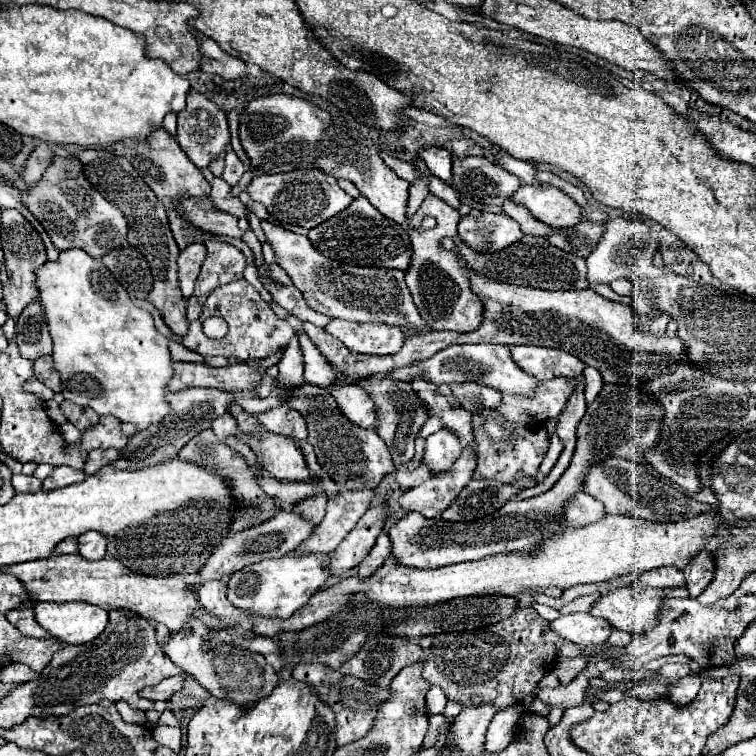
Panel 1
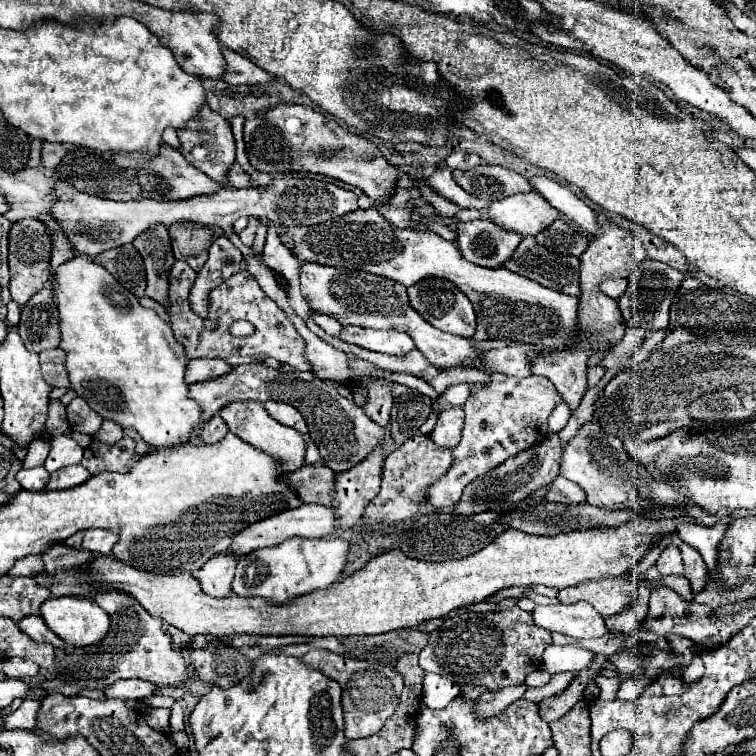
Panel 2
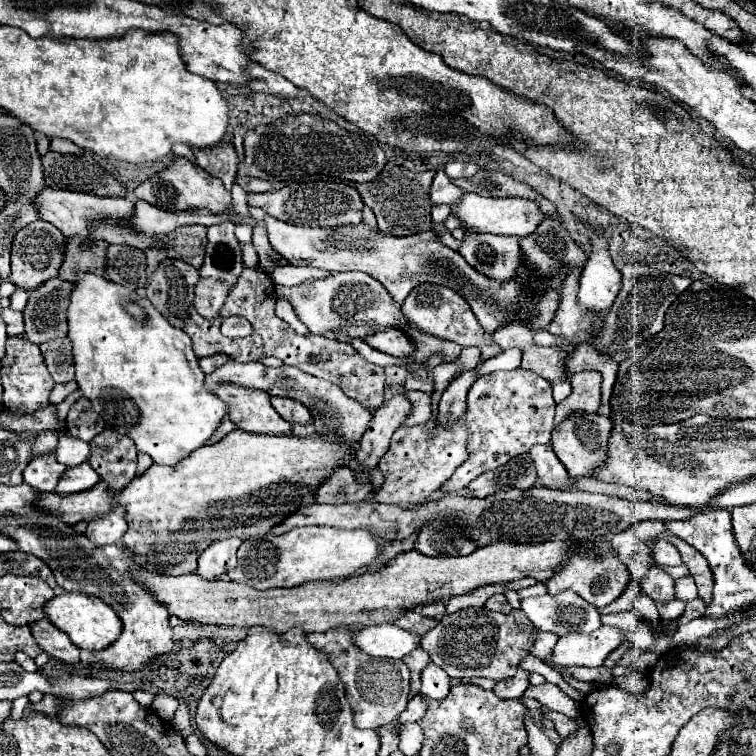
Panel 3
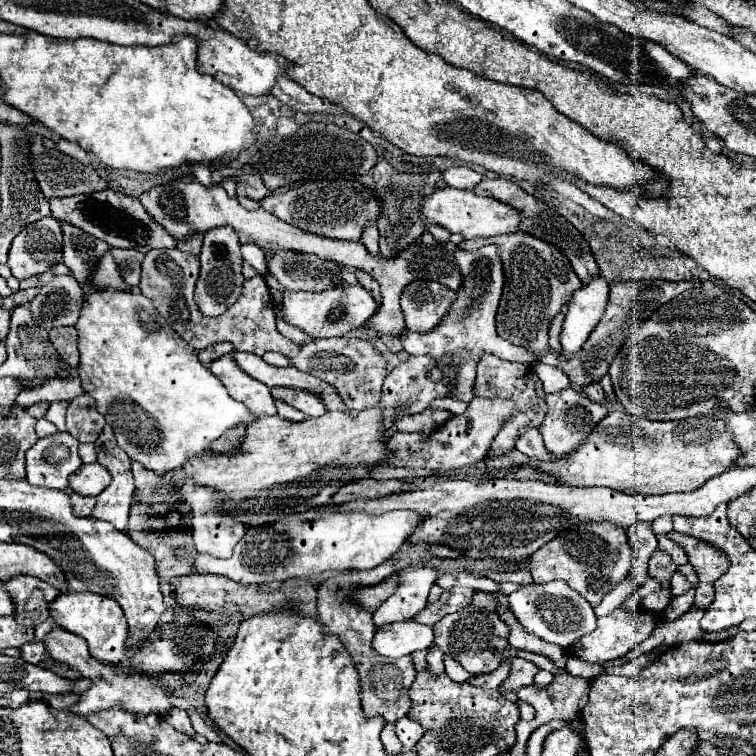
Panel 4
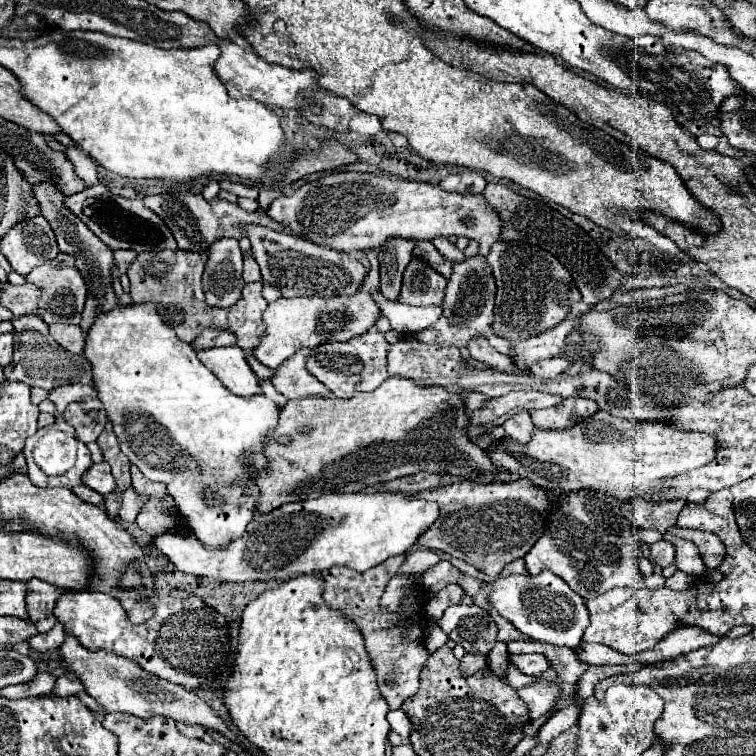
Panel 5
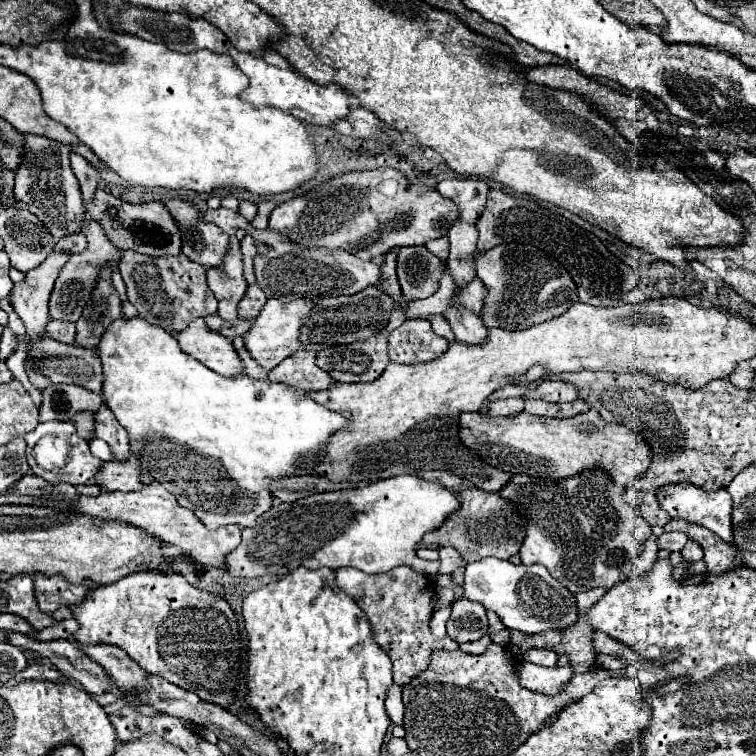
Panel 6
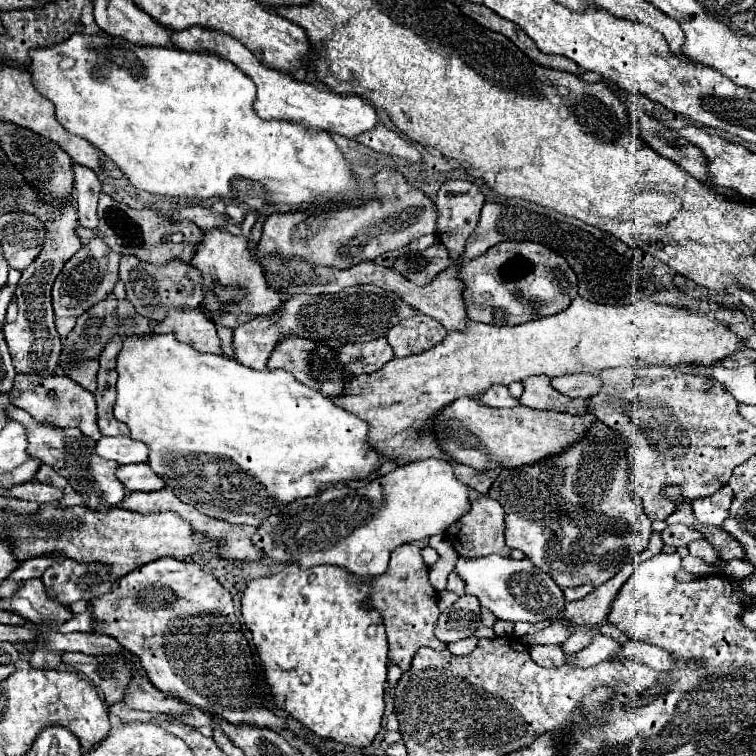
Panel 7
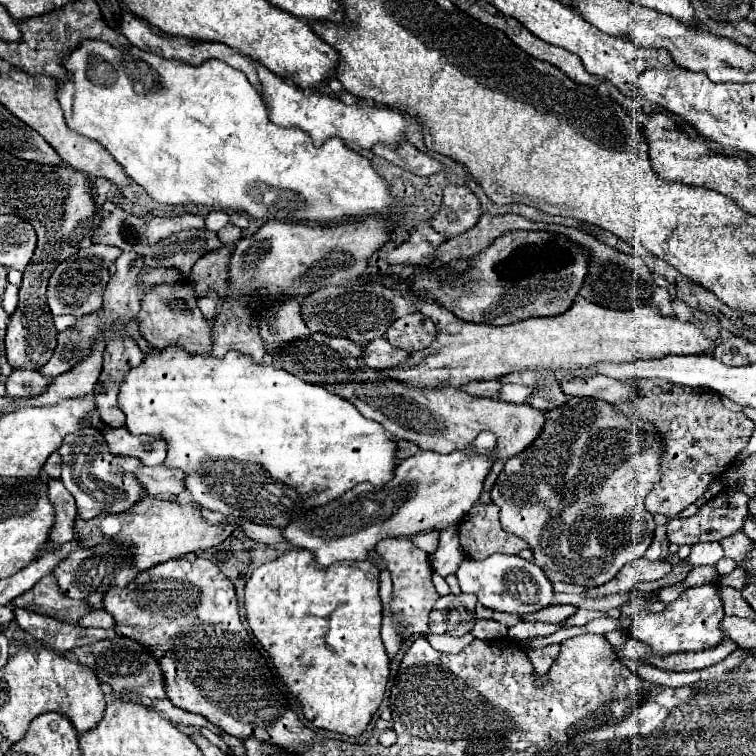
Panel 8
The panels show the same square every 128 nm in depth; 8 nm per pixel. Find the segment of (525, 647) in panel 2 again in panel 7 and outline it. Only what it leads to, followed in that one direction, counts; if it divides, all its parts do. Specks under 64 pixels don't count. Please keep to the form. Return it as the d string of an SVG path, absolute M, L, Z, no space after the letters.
M460 596L460 600L454 602L452 612L440 616L436 624L436 638L450 644L474 636L480 626L480 602L474 596Z

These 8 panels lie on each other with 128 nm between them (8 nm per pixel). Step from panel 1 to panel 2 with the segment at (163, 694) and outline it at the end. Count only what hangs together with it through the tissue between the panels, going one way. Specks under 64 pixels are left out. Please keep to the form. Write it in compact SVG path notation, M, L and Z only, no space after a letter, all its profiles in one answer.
M124 680L124 682L114 682L108 690L104 690L104 694L108 698L132 698L132 700L138 700L138 698L146 698L146 696L152 696L154 694L154 684L150 682L142 682L142 680Z

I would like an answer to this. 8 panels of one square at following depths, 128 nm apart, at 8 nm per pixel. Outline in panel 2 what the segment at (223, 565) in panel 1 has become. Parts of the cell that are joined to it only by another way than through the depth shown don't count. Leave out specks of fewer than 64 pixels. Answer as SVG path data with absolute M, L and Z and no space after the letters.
M302 504L298 508L286 510L282 514L268 516L260 522L254 522L252 526L246 526L244 530L240 530L232 538L232 544L230 544L228 552L234 554L234 556L246 556L246 554L250 554L254 550L260 550L260 548L278 546L288 538L324 538L326 534L330 534L334 530L334 522L336 522L336 518L334 518L332 508L322 506L322 504Z

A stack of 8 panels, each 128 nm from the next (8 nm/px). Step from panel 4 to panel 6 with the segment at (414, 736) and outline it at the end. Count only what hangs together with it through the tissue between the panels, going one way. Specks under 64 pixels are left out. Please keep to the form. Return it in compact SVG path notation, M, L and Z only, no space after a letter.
M396 684L390 686L388 698L386 698L386 714L392 720L392 724L402 724L402 720L404 720L404 706L402 706L402 698L400 698L400 688Z

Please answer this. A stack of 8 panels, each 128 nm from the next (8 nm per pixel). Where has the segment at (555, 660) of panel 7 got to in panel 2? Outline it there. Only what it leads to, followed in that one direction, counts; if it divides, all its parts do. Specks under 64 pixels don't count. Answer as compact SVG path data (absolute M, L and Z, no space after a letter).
M508 686L508 690L500 690L498 694L484 692L478 696L474 710L480 714L480 718L494 718L496 714L504 712L512 702L520 700L526 692L526 686Z

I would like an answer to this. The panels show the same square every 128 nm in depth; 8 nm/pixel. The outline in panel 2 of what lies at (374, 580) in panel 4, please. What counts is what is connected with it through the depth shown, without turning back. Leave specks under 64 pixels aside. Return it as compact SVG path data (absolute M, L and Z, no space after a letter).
M310 650L302 656L304 664L328 674L330 680L338 682L342 688L342 710L344 710L344 734L348 740L352 738L368 738L376 734L388 716L396 710L396 702L404 688L400 674L396 674L394 666L382 666L376 662L358 662L354 658L346 658L342 654L334 654L328 650Z

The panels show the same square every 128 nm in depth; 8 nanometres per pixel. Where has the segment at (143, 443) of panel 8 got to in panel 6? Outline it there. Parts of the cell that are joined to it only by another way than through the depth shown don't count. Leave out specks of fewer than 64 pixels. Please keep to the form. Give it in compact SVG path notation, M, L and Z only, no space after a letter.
M92 440L90 442L90 452L96 456L96 458L100 458L102 462L106 462L106 460L112 460L112 454L110 454L110 448L108 448L108 444L104 442L104 440Z

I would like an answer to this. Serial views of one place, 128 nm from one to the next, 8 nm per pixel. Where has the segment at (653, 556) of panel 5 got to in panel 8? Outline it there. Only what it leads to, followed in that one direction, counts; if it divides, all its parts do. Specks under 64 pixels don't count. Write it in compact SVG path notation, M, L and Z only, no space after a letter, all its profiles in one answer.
M726 488L726 492L720 492L718 496L714 496L710 502L706 502L704 506L700 506L698 514L690 516L690 518L672 518L666 524L668 530L668 540L682 546L694 546L698 542L712 542L712 540L720 540L726 536L732 536L734 532L738 532L744 526L744 518L746 518L746 504L748 498L742 490L732 490Z

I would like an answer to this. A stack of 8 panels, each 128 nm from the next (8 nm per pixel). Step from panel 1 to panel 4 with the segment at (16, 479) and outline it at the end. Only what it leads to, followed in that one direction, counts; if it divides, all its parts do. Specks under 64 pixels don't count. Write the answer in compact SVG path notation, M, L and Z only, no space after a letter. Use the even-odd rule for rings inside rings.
M58 432L54 436L42 438L36 442L32 450L26 454L26 480L32 486L48 486L56 490L68 488L68 476L76 472L82 466L78 456L78 440L70 438L68 432ZM52 444L62 444L70 450L70 456L58 464L50 464L44 458L44 450L48 450Z

